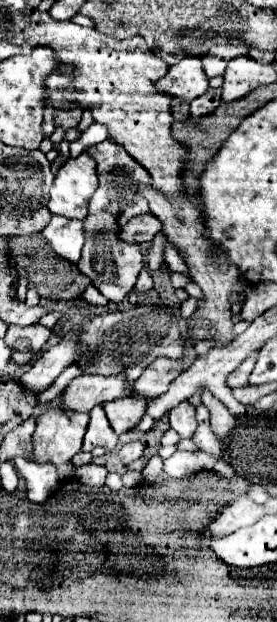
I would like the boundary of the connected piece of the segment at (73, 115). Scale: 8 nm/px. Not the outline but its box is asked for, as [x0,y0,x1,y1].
[54,106,82,130]

